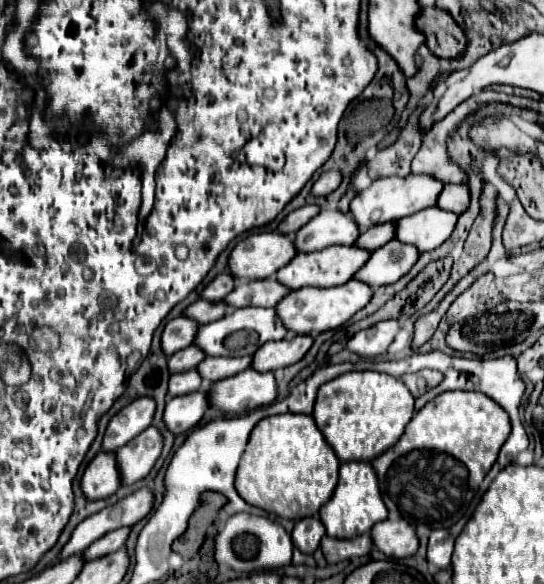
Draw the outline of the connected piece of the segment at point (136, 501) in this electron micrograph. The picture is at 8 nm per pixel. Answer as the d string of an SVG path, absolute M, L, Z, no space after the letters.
M140 488L134 494L116 502L114 506L106 506L104 510L88 516L74 528L70 540L60 550L58 560L84 552L92 542L96 542L98 538L102 538L104 534L112 530L134 526L138 520L142 520L152 510L152 502L154 502L152 490Z

